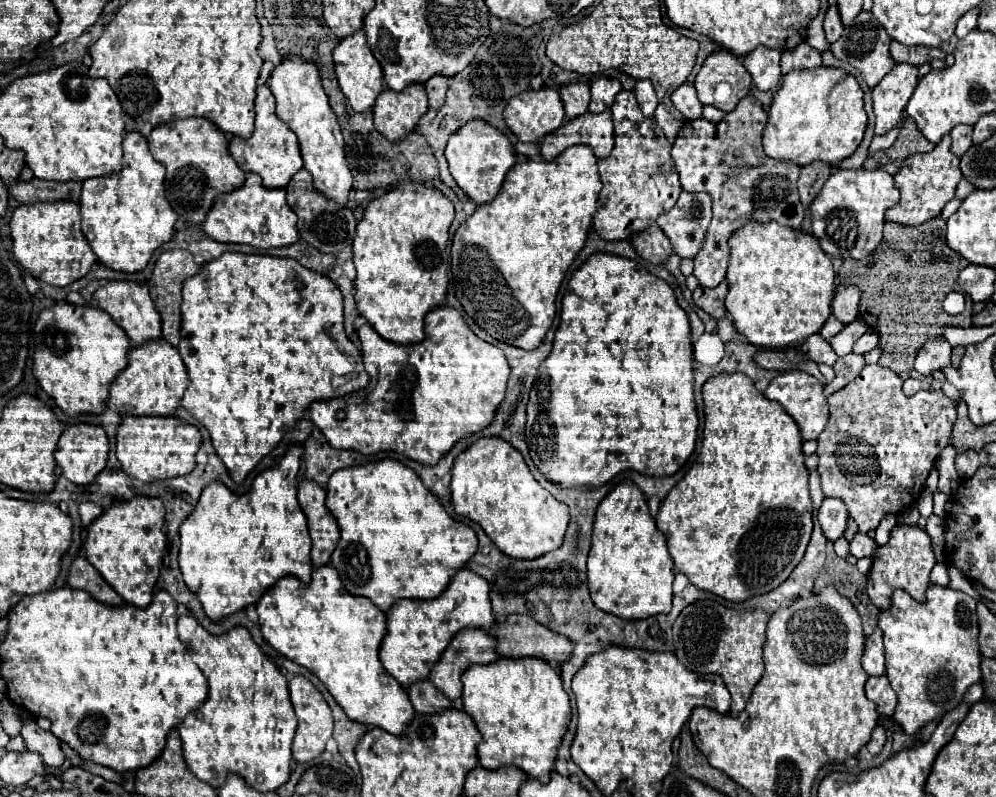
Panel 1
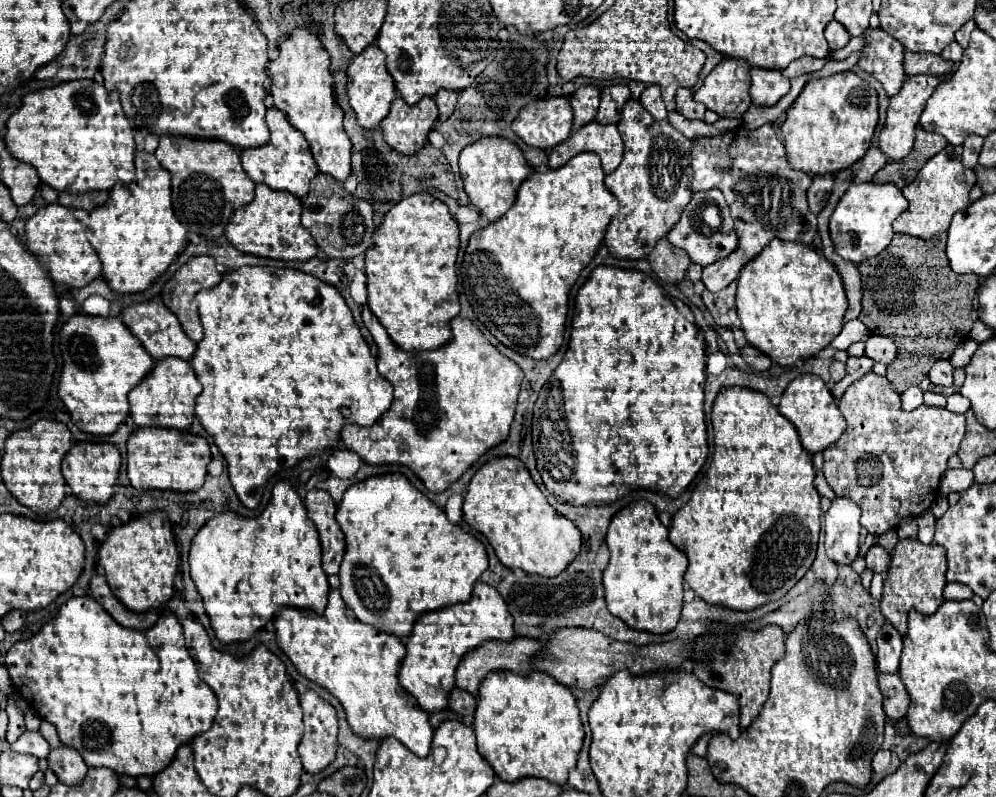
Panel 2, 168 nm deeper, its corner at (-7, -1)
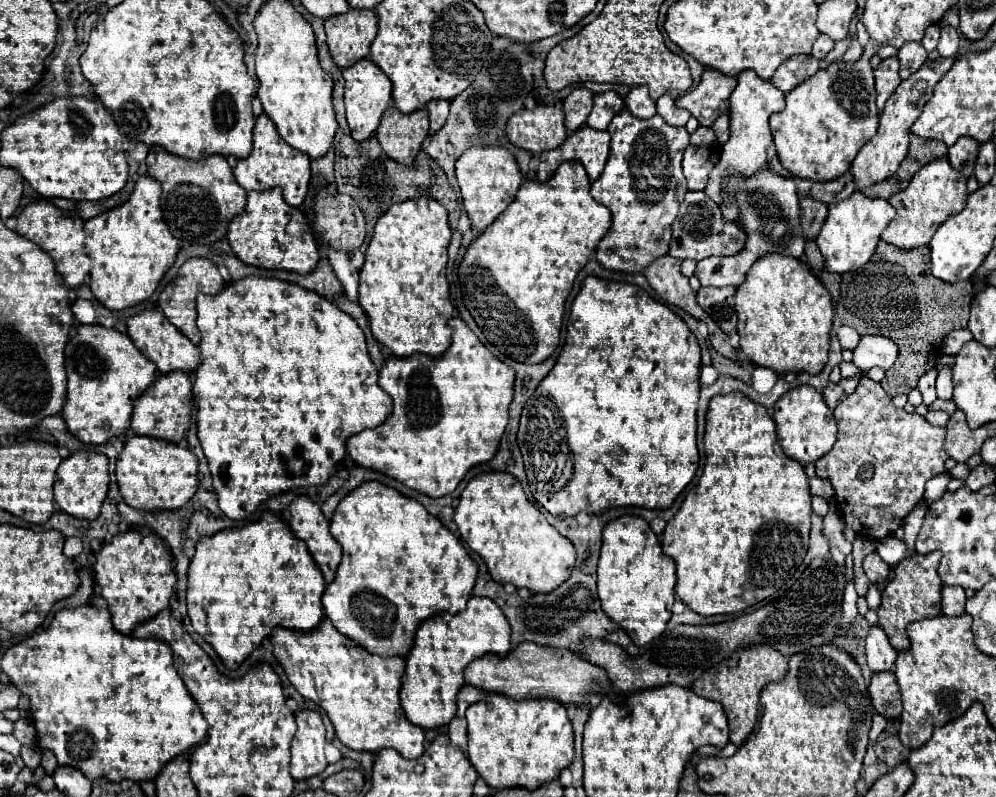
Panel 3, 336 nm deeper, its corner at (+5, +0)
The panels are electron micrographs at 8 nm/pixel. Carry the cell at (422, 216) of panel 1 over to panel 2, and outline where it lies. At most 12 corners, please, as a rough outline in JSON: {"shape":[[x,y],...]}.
{"shape":[[418,193],[366,251],[368,307],[404,351],[460,313],[460,227]]}

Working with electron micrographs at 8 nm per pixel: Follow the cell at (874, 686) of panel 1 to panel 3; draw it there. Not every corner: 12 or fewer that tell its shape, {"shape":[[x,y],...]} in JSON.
{"shape":[[894,672],[872,676],[872,706],[886,718],[902,712]]}

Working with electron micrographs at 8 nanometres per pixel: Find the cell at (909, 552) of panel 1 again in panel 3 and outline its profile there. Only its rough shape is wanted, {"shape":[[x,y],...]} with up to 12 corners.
{"shape":[[940,552],[914,554],[882,592],[878,624],[898,652],[908,624],[936,618]]}

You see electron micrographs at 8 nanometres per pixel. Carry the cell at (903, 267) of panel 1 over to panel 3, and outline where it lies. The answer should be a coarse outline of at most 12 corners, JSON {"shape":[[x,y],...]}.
{"shape":[[880,242],[836,314],[900,350],[880,382],[914,390],[968,326],[972,282],[932,278],[928,246]]}

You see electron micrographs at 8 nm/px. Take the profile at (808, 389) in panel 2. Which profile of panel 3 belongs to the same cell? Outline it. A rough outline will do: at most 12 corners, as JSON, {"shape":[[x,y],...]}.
{"shape":[[796,386],[774,406],[780,446],[814,464],[836,442],[822,392]]}

